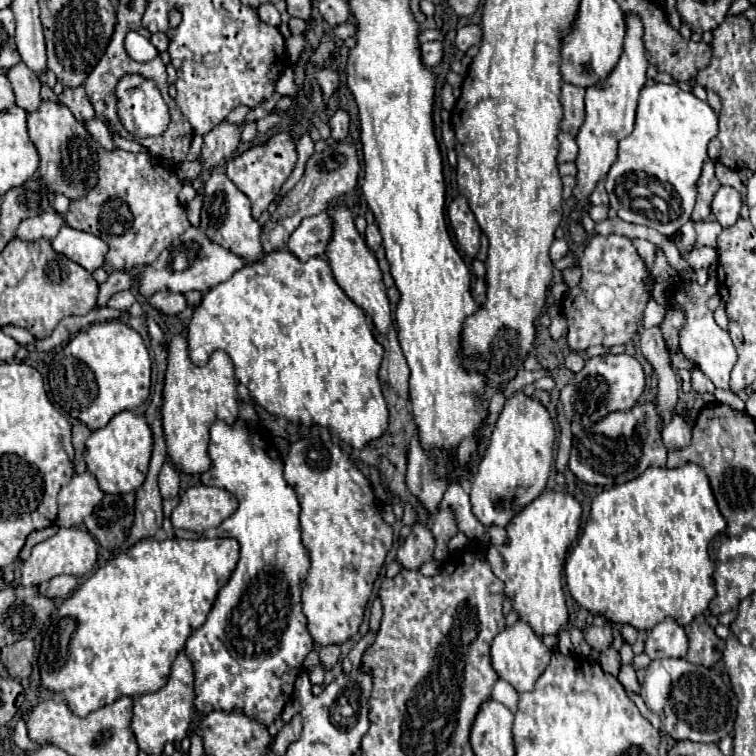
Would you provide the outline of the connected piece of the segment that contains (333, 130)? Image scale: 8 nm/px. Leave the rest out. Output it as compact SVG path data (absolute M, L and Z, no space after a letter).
M338 109L338 111L330 117L330 121L328 121L328 125L330 125L330 135L332 135L336 141L344 141L346 135L348 135L348 123L350 123L348 113L342 111L342 109Z

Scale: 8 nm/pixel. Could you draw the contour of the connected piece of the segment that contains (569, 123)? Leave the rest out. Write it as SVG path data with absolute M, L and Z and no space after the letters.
M570 83L562 85L562 107L564 107L564 121L562 121L562 131L570 135L578 135L578 129L584 123L584 89L574 87Z

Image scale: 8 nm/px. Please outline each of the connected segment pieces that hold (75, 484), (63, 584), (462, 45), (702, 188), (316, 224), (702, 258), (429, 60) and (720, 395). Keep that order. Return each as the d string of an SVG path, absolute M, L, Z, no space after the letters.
M92 473L74 475L72 481L62 487L58 495L58 527L78 527L82 525L84 517L94 511L94 507L102 501L104 493L100 491Z
M58 575L50 581L46 581L44 585L40 583L38 585L38 593L42 593L44 597L50 597L50 599L64 599L68 597L78 585L78 579L72 577L72 575Z
M464 25L464 27L458 29L456 47L460 51L466 51L468 47L478 45L480 41L482 41L482 29L480 29L480 25Z
M706 161L702 175L698 179L698 199L696 199L696 207L692 213L692 219L708 219L710 217L710 205L712 205L712 197L718 191L720 181L714 175L714 163Z
M326 213L306 217L290 235L286 249L300 261L318 257L326 251L326 243L332 237L332 221Z
M696 247L688 253L681 253L681 255L694 270L708 267L718 261L718 252L711 247Z
M440 41L420 43L420 55L422 55L422 63L426 67L438 65L442 61L442 43Z
M715 389L714 396L719 403L727 404L733 409L744 411L746 402L741 400L735 393L724 391L723 389Z

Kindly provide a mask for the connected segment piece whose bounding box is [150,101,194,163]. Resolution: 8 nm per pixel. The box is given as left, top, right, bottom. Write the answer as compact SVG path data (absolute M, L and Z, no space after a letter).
M170 101L166 105L170 109L170 125L160 137L150 137L150 153L174 163L182 163L190 149L194 133L188 119L180 113L176 103Z

